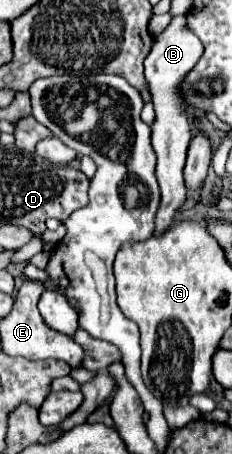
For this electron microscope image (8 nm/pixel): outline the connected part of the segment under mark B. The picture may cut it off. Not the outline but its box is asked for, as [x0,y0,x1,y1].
[144,16,204,236]

